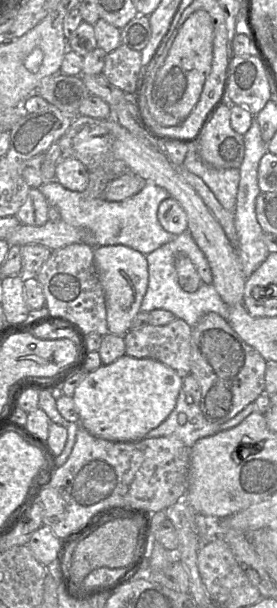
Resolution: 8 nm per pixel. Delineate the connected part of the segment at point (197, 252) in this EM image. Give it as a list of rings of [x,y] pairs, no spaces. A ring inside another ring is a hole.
[[[55,180],[45,181],[38,189],[46,198],[48,205],[59,210],[61,220],[74,227],[82,227],[91,233],[92,244],[88,245],[93,248],[124,245],[146,255],[148,287],[140,306],[141,312],[164,309],[173,313],[176,318],[185,321],[191,328],[209,312],[215,312],[228,320],[229,306],[223,302],[212,285],[213,277],[208,260],[189,230],[174,235],[165,231],[158,221],[157,211],[160,203],[170,197],[164,188],[145,182],[137,194],[120,202],[90,199],[84,192],[68,190]],[[178,255],[188,257],[200,276],[202,283],[195,292],[186,292],[179,285],[175,268]]]

